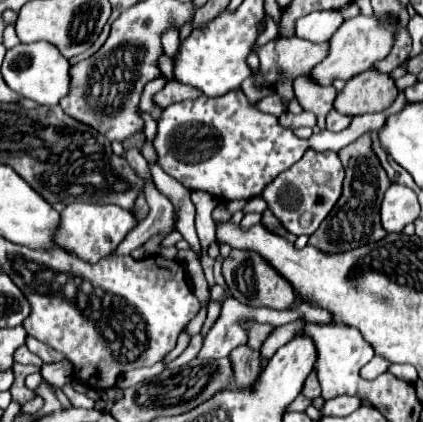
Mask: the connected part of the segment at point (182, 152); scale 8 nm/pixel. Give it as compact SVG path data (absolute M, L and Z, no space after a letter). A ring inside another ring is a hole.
M241 88L231 90L219 98L199 96L197 100L177 102L163 110L157 122L157 134L153 146L157 150L159 166L179 180L187 190L205 190L221 200L239 200L259 196L263 188L273 182L281 172L293 166L307 150L339 152L363 132L381 130L389 116L397 114L405 106L405 94L399 92L395 102L379 112L367 116L355 116L343 132L321 130L309 140L297 138L289 128L283 128L273 114L265 114L247 100Z

